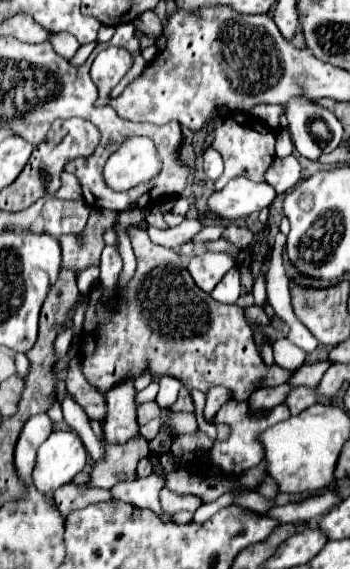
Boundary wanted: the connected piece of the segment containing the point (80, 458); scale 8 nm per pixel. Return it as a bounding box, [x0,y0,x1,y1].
[33,431,87,495]

